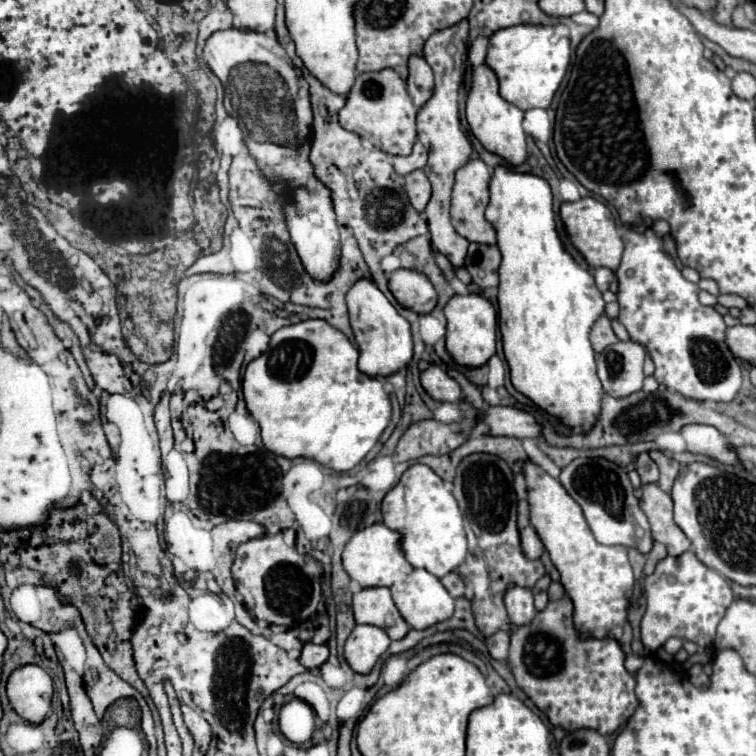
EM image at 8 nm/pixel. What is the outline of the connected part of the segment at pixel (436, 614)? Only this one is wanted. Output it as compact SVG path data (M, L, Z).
M416 568L404 582L394 584L390 588L390 592L392 592L392 600L398 608L398 612L404 616L404 620L414 630L426 630L426 628L430 628L442 620L448 620L454 612L454 598L440 584L440 578L436 578L434 574L430 574L422 568Z

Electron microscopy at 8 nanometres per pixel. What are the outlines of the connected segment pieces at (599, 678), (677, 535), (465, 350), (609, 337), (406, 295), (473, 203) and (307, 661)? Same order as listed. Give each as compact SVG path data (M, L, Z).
M568 598L548 602L548 606L536 614L536 618L514 630L510 638L510 656L508 666L516 678L516 684L526 692L526 696L548 716L554 726L564 730L578 728L594 728L600 734L616 732L626 720L634 714L638 706L638 698L634 694L636 678L630 676L624 668L624 652L616 640L580 640L578 632L572 624L572 602Z
M648 484L642 488L640 508L646 514L652 530L652 538L662 542L670 556L680 556L690 548L690 540L672 520L672 498L662 492L656 484Z
M480 294L454 296L444 306L444 316L448 320L446 326L446 350L454 358L458 366L480 368L490 356L496 352L496 310L494 306Z
M602 314L596 324L592 326L592 332L590 332L590 342L592 342L592 348L594 352L602 352L608 344L616 344L618 338L616 334L612 332L612 326L610 326L610 320Z
M404 268L392 272L388 280L388 288L400 306L416 314L432 312L438 300L436 290L432 288L432 282L424 274L404 270Z
M470 160L466 166L462 166L456 172L456 184L452 192L452 224L460 236L464 236L468 242L476 244L496 244L496 232L490 226L490 222L484 218L484 210L488 206L488 180L492 178L492 172L482 160Z
M312 642L304 644L302 654L300 654L300 664L304 668L308 668L308 670L320 668L326 660L328 660L328 646L326 644L322 644L322 646L316 646Z

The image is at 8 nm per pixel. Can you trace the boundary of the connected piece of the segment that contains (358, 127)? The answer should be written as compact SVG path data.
M384 68L380 72L356 76L354 86L346 96L346 106L340 110L340 124L350 132L368 138L382 152L408 156L416 142L416 112L406 82L392 68Z

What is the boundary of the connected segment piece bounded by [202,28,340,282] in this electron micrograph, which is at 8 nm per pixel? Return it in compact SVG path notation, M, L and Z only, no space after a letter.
M228 28L214 32L204 46L202 54L208 68L220 78L224 84L224 106L230 116L234 116L244 132L244 142L258 162L258 166L266 172L266 178L272 182L282 182L292 188L292 202L298 212L286 212L286 224L290 230L290 240L302 260L304 270L312 276L312 280L328 282L336 268L340 266L340 230L336 224L336 216L332 210L330 190L314 178L312 164L308 162L310 152L310 124L312 124L312 108L308 84L302 78L302 72L290 64L286 50L278 44L276 36L270 32L240 32L240 28Z

